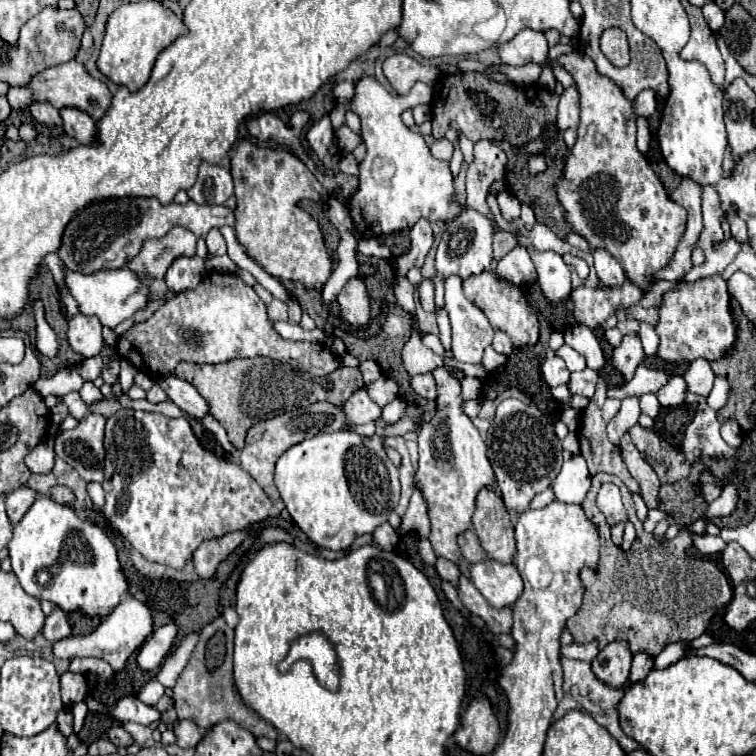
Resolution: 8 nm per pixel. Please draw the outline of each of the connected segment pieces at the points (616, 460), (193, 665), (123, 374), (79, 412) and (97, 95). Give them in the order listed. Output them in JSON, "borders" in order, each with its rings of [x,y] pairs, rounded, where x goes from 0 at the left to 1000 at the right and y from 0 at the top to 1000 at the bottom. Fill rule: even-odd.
{"borders":[[[[780,530],[775,541],[770,541],[770,554],[767,554],[767,567],[765,567],[765,581],[767,581],[767,594],[772,607],[778,610],[778,620],[783,628],[802,623],[812,626],[825,636],[831,649],[839,655],[847,655],[847,642],[833,631],[823,602],[820,602],[820,589],[810,589],[802,575],[802,557],[796,554],[794,538],[788,530]]],[[[288,816],[280,824],[275,824],[272,829],[267,829],[265,848],[262,848],[262,853],[259,853],[243,890],[235,896],[235,903],[230,909],[230,935],[233,935],[233,943],[235,943],[238,954],[243,954],[243,951],[257,954],[265,964],[275,964],[278,959],[291,956],[291,954],[312,954],[317,962],[328,964],[336,975],[368,978],[368,967],[357,956],[344,951],[336,940],[331,940],[310,917],[310,909],[307,909],[307,832],[299,827],[299,821],[294,816]],[[286,835],[299,835],[302,864],[299,864],[296,880],[288,882],[283,890],[275,890],[275,885],[270,880],[270,858],[272,858],[272,848]]],[[[159,475],[161,480],[161,488],[159,488],[159,512],[161,512],[161,520],[169,520],[172,512],[177,509],[177,496],[180,496],[180,485],[167,478],[167,475]]],[[[90,520],[90,522],[85,522],[85,533],[90,536],[90,541],[93,541],[93,549],[95,552],[101,552],[103,557],[106,554],[111,554],[119,544],[116,544],[116,536],[106,528],[106,522],[103,520]]],[[[95,78],[95,81],[90,81],[90,83],[82,83],[82,86],[74,86],[74,89],[66,89],[66,91],[56,94],[56,97],[50,97],[50,99],[42,104],[42,110],[37,110],[37,112],[24,112],[24,115],[13,115],[13,120],[11,120],[11,136],[13,136],[13,142],[21,144],[21,147],[29,147],[29,144],[40,142],[42,136],[66,134],[74,144],[82,144],[82,142],[108,144],[108,147],[114,147],[114,149],[116,149],[122,157],[127,157],[127,160],[140,149],[140,144],[143,144],[143,139],[146,139],[146,128],[148,128],[148,126],[146,126],[143,115],[140,115],[135,107],[122,104],[122,102],[114,97],[111,86],[103,83],[101,78]]]]}

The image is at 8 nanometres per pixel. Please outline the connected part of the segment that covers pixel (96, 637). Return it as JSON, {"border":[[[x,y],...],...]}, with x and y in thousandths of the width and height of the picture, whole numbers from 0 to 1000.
{"border":[[[177,790],[161,795],[148,813],[143,813],[119,840],[103,840],[103,843],[87,843],[69,853],[69,866],[74,872],[95,872],[95,869],[132,869],[148,880],[153,890],[159,890],[169,874],[169,869],[196,845],[201,837],[201,811],[198,803],[190,795],[183,795]]]}

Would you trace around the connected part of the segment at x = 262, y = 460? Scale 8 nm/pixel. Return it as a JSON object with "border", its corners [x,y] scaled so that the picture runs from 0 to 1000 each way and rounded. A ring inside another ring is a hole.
{"border":[[[426,530],[426,533],[415,533],[415,536],[407,536],[407,538],[392,541],[392,544],[368,549],[362,554],[344,557],[325,575],[325,591],[317,597],[317,615],[341,636],[341,642],[352,649],[352,655],[360,663],[365,663],[370,657],[368,655],[368,647],[362,642],[362,612],[365,612],[365,607],[378,594],[384,594],[386,589],[392,589],[392,586],[397,586],[397,583],[402,583],[407,578],[415,578],[421,573],[458,570],[458,567],[463,567],[463,565],[460,565],[460,554],[458,554],[455,541],[452,538],[444,538],[444,536],[434,533],[434,530]]]}

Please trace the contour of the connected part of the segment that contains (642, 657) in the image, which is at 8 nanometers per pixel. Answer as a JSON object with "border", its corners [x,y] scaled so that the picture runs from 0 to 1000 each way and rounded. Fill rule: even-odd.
{"border":[[[841,864],[839,874],[836,874],[836,888],[833,888],[833,903],[841,903],[847,898],[852,898],[865,882],[865,869],[857,864]]]}

